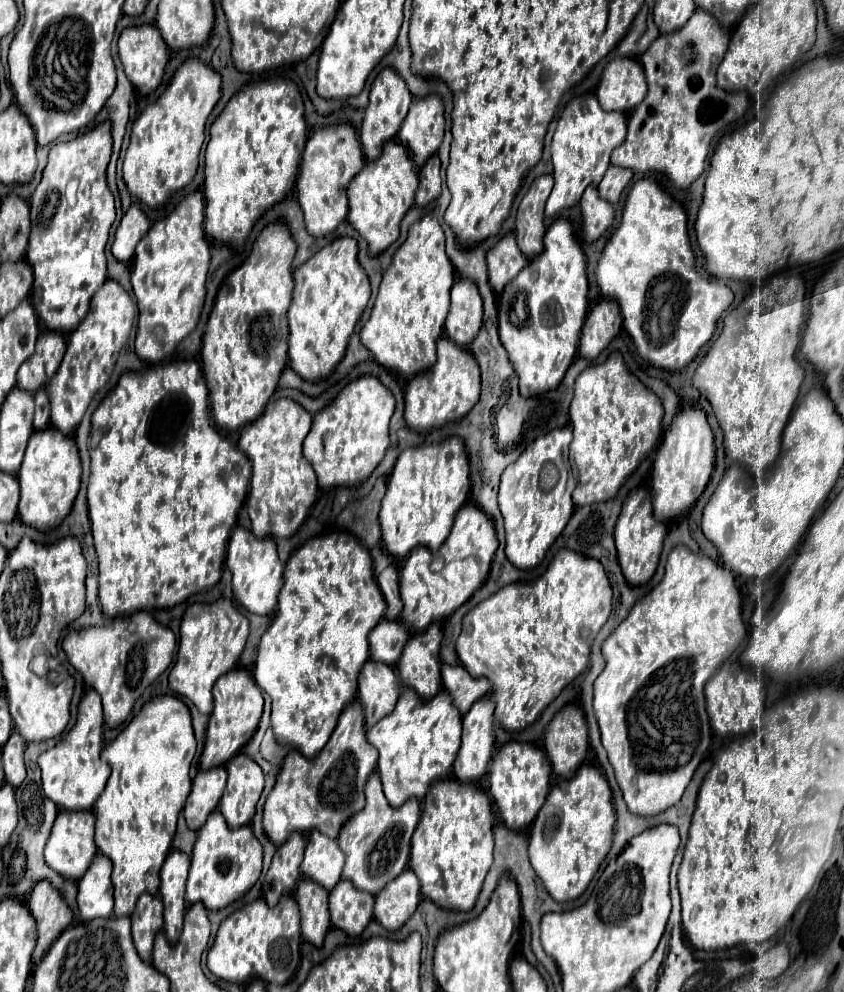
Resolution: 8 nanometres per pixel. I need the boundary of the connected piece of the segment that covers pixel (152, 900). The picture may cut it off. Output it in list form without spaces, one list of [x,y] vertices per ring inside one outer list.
[[[144,893],[138,899],[138,905],[132,913],[132,939],[134,939],[136,951],[148,963],[152,963],[154,937],[162,929],[162,923],[164,923],[162,901],[158,897]]]

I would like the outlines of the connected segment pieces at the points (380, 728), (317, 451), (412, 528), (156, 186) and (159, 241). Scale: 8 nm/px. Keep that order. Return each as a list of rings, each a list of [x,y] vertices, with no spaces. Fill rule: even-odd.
[[[402,689],[394,711],[368,731],[368,741],[380,751],[378,775],[382,777],[388,803],[392,807],[400,807],[412,797],[422,801],[432,781],[448,777],[460,749],[460,735],[460,711],[452,705],[452,699],[444,689],[428,701],[422,701],[414,689]]]
[[[360,377],[346,385],[340,395],[320,413],[314,415],[312,431],[304,439],[304,457],[314,467],[314,473],[318,477],[320,489],[334,489],[334,487],[358,487],[362,485],[372,471],[380,465],[380,461],[386,455],[386,449],[390,445],[388,437],[388,423],[394,413],[394,397],[392,393],[374,377]]]
[[[450,437],[440,445],[418,445],[404,449],[398,455],[394,471],[388,479],[388,489],[378,513],[382,549],[398,559],[404,559],[416,545],[440,549],[454,525],[456,511],[466,503],[468,493],[468,455],[458,437]]]
[[[188,59],[178,67],[160,99],[142,111],[132,125],[130,145],[122,165],[130,195],[152,209],[160,209],[172,193],[192,183],[198,169],[198,153],[204,143],[206,119],[220,99],[220,83],[220,73],[200,59]]]
[[[196,191],[184,197],[166,219],[156,221],[148,231],[148,235],[136,247],[134,267],[132,267],[132,287],[140,309],[138,331],[136,331],[136,355],[142,361],[150,365],[162,363],[176,349],[176,345],[196,329],[206,299],[204,285],[206,285],[208,265],[210,265],[210,243],[204,235],[204,195]],[[156,327],[162,327],[164,331],[162,337],[156,337]]]

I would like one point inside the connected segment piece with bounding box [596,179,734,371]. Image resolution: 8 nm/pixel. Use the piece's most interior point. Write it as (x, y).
(670, 310)

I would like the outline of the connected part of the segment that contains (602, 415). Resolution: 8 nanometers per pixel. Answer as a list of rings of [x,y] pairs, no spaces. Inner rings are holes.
[[[612,353],[606,363],[588,367],[578,379],[570,405],[570,423],[574,439],[570,445],[570,465],[576,471],[574,505],[592,505],[610,501],[622,483],[658,445],[662,435],[662,401],[634,377],[620,353]]]

